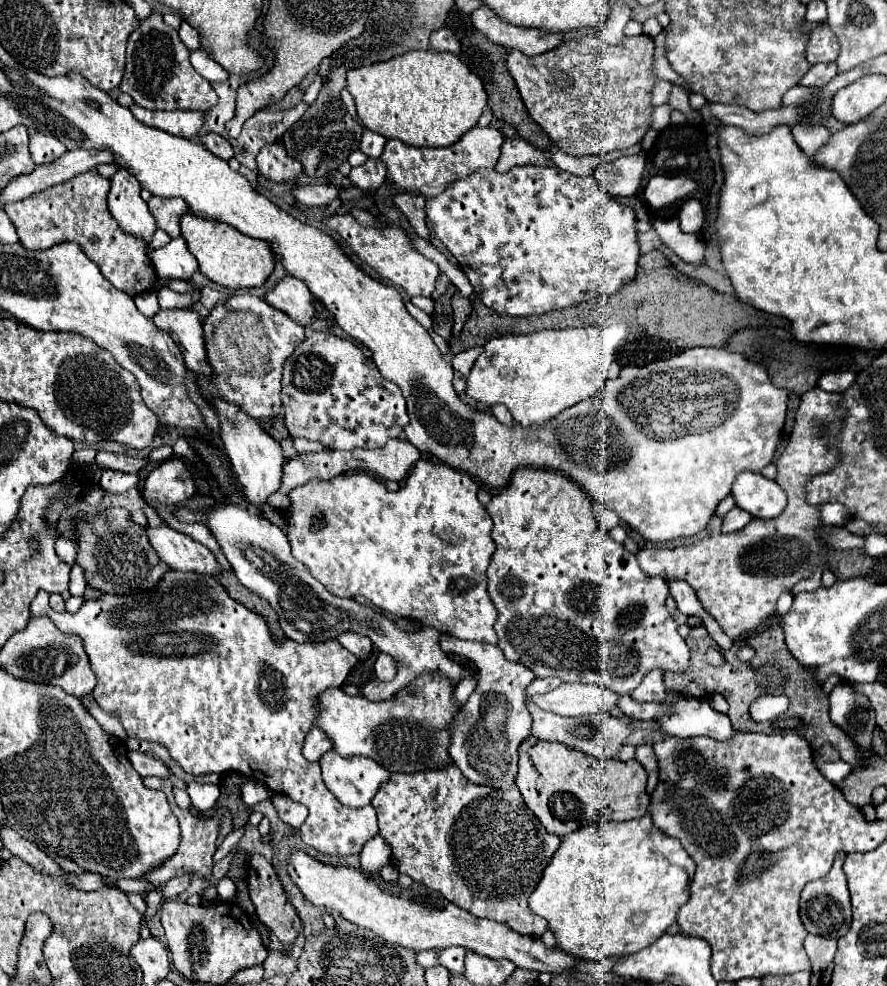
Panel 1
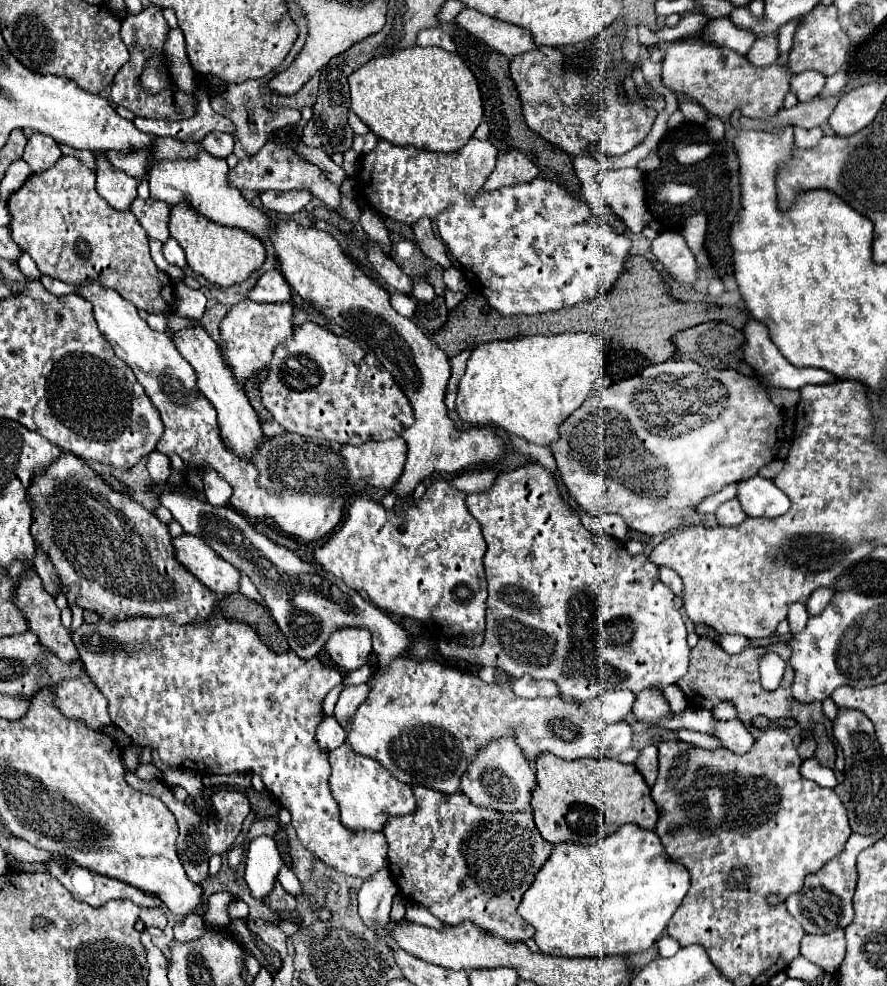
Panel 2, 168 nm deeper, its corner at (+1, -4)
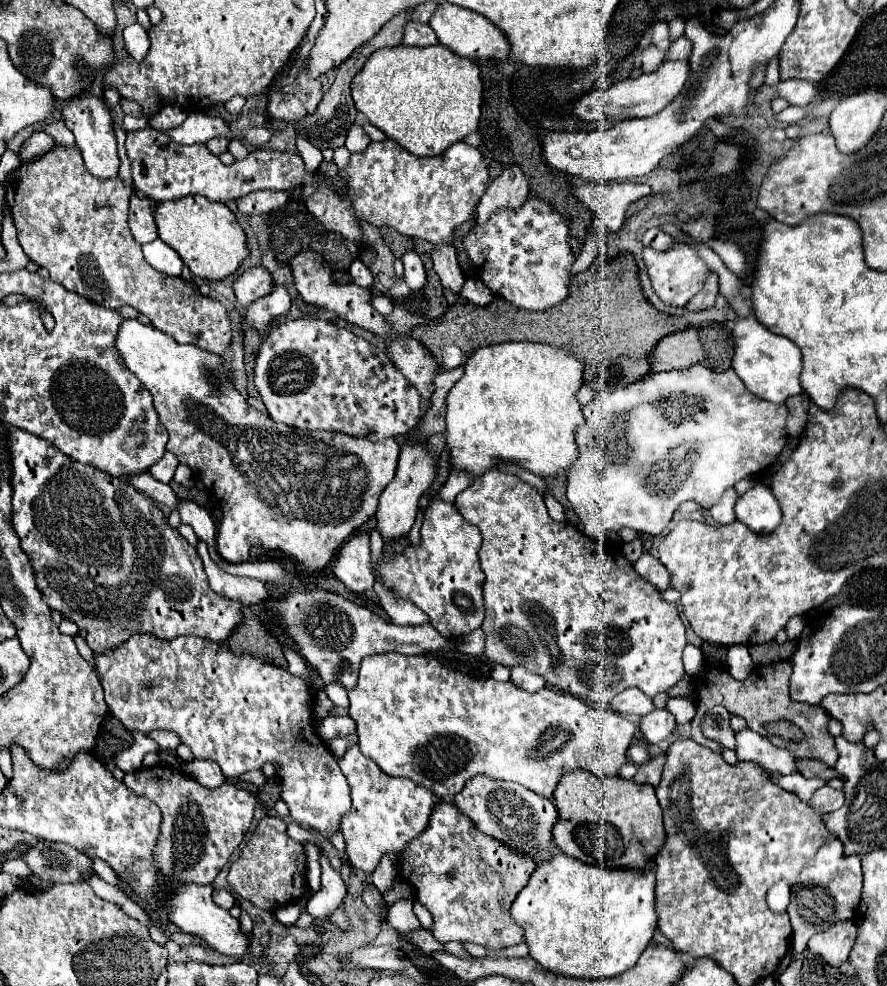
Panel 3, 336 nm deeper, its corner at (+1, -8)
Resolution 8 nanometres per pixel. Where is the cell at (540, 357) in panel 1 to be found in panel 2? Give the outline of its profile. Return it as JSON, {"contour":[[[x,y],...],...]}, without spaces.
{"contour":[[[557,334],[557,336],[525,336],[513,340],[497,340],[481,344],[473,350],[465,376],[459,382],[457,412],[465,422],[475,426],[501,426],[507,434],[525,438],[531,444],[549,446],[559,438],[559,424],[569,418],[589,396],[601,378],[605,364],[605,340],[595,334]]]}

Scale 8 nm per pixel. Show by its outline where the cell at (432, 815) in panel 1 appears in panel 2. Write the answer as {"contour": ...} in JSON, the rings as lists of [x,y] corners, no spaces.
{"contour":[[[413,786],[413,796],[417,800],[417,810],[407,816],[391,816],[383,826],[389,844],[389,872],[403,898],[423,904],[443,924],[455,926],[463,920],[471,920],[493,936],[523,942],[533,938],[535,928],[517,914],[517,908],[523,894],[533,884],[535,874],[543,868],[553,850],[553,844],[545,842],[539,834],[533,814],[501,814],[499,810],[475,806],[461,790],[455,794],[443,794],[431,788]]]}

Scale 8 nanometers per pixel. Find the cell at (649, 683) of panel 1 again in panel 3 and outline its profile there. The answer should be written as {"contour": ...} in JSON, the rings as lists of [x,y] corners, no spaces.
{"contour":[[[655,708],[653,712],[641,718],[641,732],[649,744],[657,744],[665,740],[675,730],[675,716],[669,710]]]}

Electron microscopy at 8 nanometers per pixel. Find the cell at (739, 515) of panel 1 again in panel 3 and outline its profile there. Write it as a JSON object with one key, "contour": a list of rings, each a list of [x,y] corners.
{"contour":[[[729,488],[729,490],[723,494],[723,498],[709,510],[715,522],[719,522],[719,524],[731,524],[731,522],[735,522],[733,506],[735,506],[735,502],[737,502],[737,496],[739,496],[739,494],[735,492],[735,488]]]}

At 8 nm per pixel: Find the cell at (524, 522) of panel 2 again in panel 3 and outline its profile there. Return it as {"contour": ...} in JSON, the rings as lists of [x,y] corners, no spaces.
{"contour":[[[489,470],[485,472],[481,478],[473,480],[473,484],[469,488],[465,488],[457,500],[455,506],[459,510],[459,514],[473,526],[477,526],[481,530],[483,536],[483,544],[479,550],[479,560],[481,560],[481,570],[485,572],[487,580],[483,584],[483,592],[485,592],[485,620],[483,620],[483,630],[487,636],[487,646],[485,646],[485,656],[491,664],[503,664],[503,666],[523,666],[525,670],[543,676],[551,686],[569,692],[581,700],[591,700],[591,702],[611,702],[621,690],[625,688],[639,688],[645,694],[649,694],[649,698],[653,698],[659,692],[667,692],[671,686],[675,686],[679,682],[679,678],[685,674],[683,670],[683,648],[687,644],[685,640],[685,626],[679,618],[679,612],[675,608],[675,604],[669,604],[661,598],[659,590],[655,586],[649,586],[649,582],[645,582],[635,570],[633,564],[629,560],[623,558],[623,554],[611,544],[611,542],[595,542],[589,540],[585,534],[581,534],[573,524],[567,522],[555,522],[549,518],[543,496],[529,486],[527,482],[523,482],[519,476],[509,474],[505,470]]]}

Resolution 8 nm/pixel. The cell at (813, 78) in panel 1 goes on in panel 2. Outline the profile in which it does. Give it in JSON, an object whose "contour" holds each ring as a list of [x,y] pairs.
{"contour":[[[805,70],[801,74],[795,74],[791,80],[791,92],[799,98],[799,102],[805,102],[813,96],[817,96],[825,86],[825,76],[817,70]]]}

